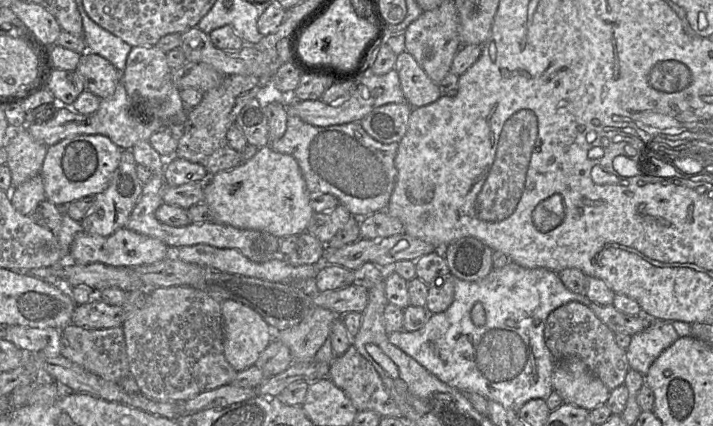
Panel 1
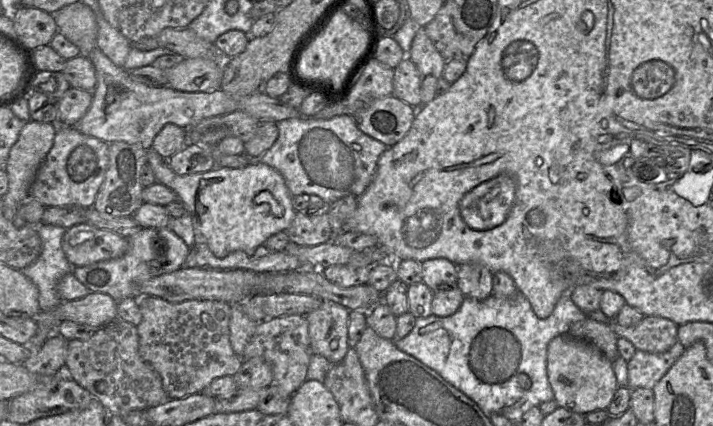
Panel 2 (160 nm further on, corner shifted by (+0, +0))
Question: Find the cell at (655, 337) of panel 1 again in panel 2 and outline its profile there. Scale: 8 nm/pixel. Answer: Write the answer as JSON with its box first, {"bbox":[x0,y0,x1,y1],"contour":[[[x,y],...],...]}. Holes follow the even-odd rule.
{"bbox":[627,340,685,388],"contour":[[[679,340],[665,352],[651,353],[636,349],[633,357],[627,362],[628,387],[653,388],[685,349]]]}

